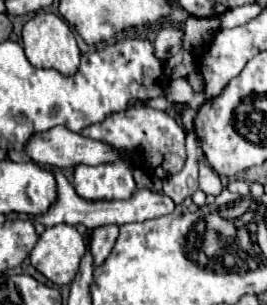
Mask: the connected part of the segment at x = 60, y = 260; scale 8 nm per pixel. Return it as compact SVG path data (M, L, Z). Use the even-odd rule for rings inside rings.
M69 224L47 228L31 250L31 264L53 284L71 284L81 256L85 254L83 236Z

